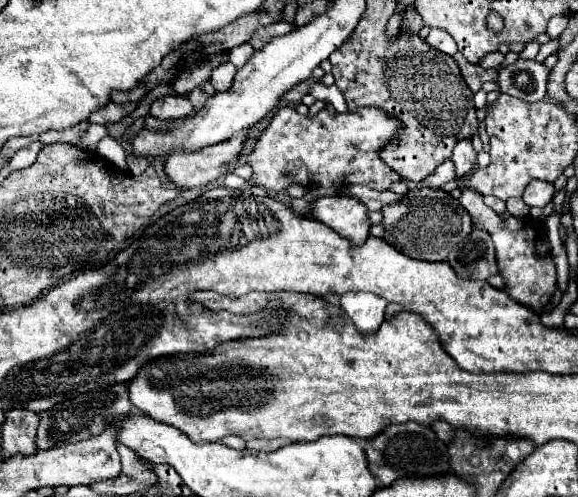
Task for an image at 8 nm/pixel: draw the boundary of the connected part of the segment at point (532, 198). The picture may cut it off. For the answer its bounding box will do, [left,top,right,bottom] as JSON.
[523,179,555,207]

